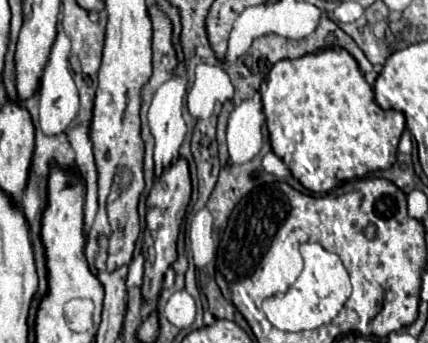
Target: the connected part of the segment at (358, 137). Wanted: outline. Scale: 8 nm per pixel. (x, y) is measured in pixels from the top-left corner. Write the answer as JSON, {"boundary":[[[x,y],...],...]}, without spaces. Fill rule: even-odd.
{"boundary":[[[328,48],[296,60],[276,62],[262,80],[260,96],[274,154],[284,160],[292,176],[310,192],[326,194],[344,182],[386,170],[396,162],[398,140],[404,132],[404,114],[382,110],[374,102],[372,86],[364,80],[356,60],[344,48]]]}

